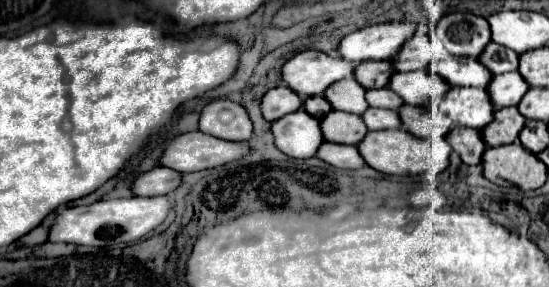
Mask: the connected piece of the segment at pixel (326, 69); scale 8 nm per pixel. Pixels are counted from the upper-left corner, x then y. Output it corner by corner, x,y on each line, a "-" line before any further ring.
306,50
288,60
282,68
284,82
300,96
322,94
334,82
350,78
354,64
344,58
334,58
318,50

